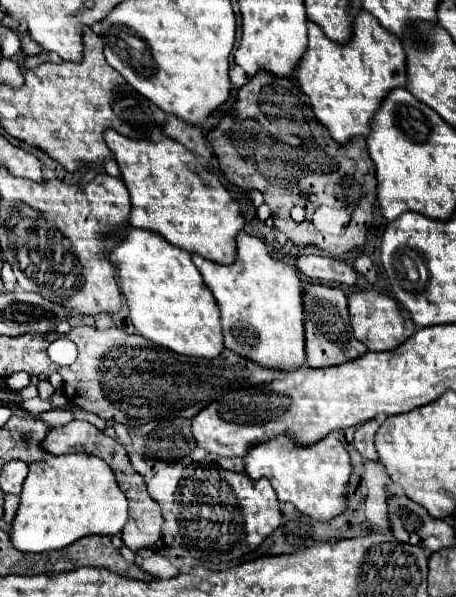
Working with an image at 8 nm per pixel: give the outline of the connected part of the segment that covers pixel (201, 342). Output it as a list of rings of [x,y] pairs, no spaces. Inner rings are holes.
[[[128,227],[124,241],[110,253],[110,261],[118,269],[132,323],[142,337],[186,357],[214,359],[224,351],[220,309],[188,251],[176,249],[152,231]]]

